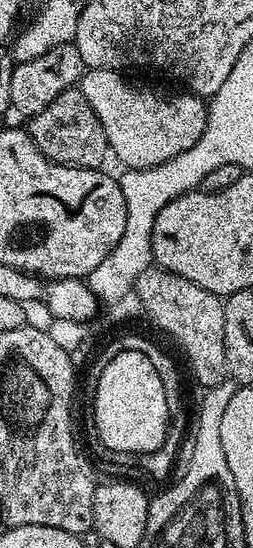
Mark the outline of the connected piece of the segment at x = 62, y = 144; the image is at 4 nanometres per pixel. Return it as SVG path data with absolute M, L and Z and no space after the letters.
M75 87L66 90L52 104L29 118L28 132L50 161L60 165L75 165L81 169L102 169L106 156L111 156L110 140L92 107L81 91Z

